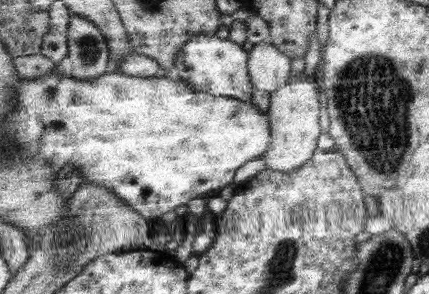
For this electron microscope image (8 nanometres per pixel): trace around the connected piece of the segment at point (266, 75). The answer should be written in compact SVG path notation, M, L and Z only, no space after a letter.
M270 40L254 45L249 53L249 73L256 90L270 93L288 85L293 60L284 56Z

